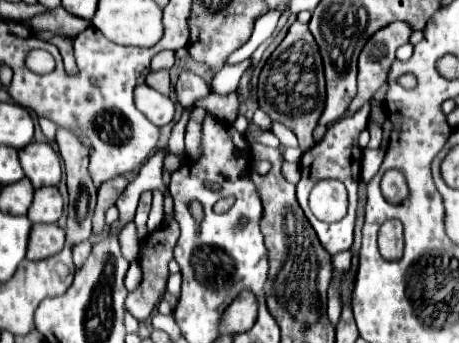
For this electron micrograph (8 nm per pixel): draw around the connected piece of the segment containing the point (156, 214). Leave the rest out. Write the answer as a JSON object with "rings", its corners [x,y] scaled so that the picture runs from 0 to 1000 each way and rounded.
{"rings":[[[333,551],[333,603],[325,621],[325,644],[320,644],[320,668],[338,673],[342,656],[351,656],[355,644],[355,563],[346,551]]]}

